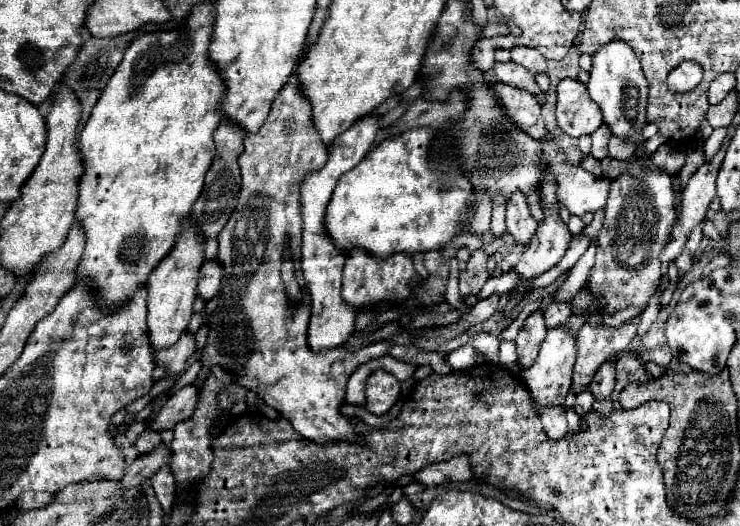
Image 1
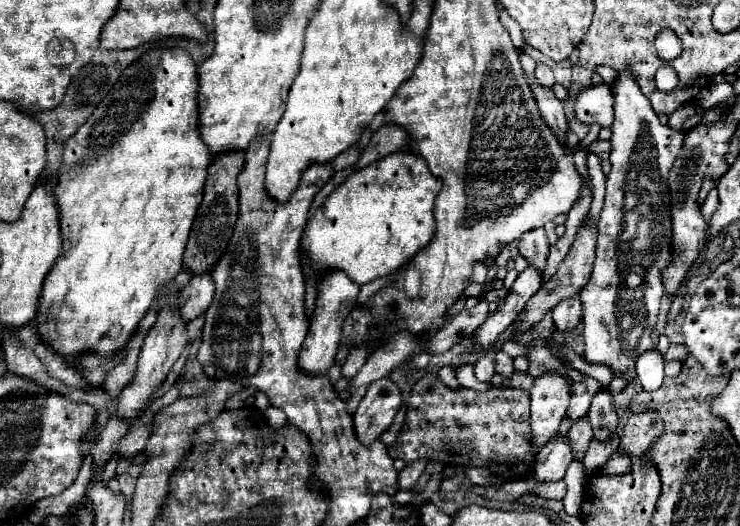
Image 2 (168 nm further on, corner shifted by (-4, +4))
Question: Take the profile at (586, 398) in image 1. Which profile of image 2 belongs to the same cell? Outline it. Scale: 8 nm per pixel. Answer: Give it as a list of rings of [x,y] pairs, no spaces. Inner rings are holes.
[[[581,417],[571,425],[567,439],[569,439],[569,447],[573,451],[573,459],[583,461],[583,457],[587,453],[587,447],[589,447],[589,441],[593,439],[593,431],[589,427],[587,417]]]

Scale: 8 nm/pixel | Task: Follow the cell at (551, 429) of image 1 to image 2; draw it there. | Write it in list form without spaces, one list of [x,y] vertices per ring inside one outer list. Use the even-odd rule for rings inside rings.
[[[553,437],[541,453],[535,457],[535,467],[533,467],[533,479],[537,483],[551,483],[551,481],[561,481],[567,473],[567,467],[571,463],[571,453],[569,453],[567,437]]]

